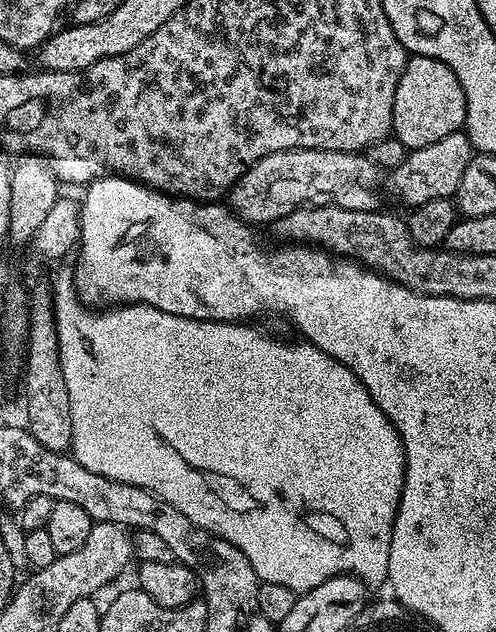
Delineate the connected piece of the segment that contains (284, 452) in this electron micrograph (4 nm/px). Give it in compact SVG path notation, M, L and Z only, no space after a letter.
M61 270L54 276L51 293L53 296L53 311L57 317L57 343L59 344L59 352L61 353L61 365L64 366L63 380L67 380L67 392L73 405L73 444L71 454L72 457L78 460L83 459L84 466L91 472L95 472L99 476L105 476L107 480L111 480L112 482L122 482L135 488L141 488L147 492L151 492L157 498L163 499L167 504L171 504L171 508L177 508L179 512L183 512L183 516L187 516L187 520L191 520L191 524L195 524L199 528L203 528L207 532L219 536L227 544L233 544L235 548L239 548L239 552L243 552L243 556L247 556L247 560L251 560L251 568L255 568L257 577L261 582L283 584L283 588L291 588L299 596L306 594L311 588L319 588L319 584L325 582L325 570L329 570L329 556L333 556L333 548L331 546L341 544L337 536L351 536L351 534L391 534L391 532L373 532L373 526L357 526L359 516L361 516L361 508L363 508L363 504L359 504L359 500L361 500L361 474L363 474L363 470L369 464L369 444L367 444L365 434L363 434L363 430L359 426L367 418L383 416L383 412L371 400L371 396L364 384L341 362L331 356L327 356L322 350L315 348L309 342L302 341L300 343L301 346L292 346L289 342L280 342L277 338L268 338L265 334L258 334L257 331L252 330L252 325L249 324L238 324L235 322L193 323L190 318L171 316L154 306L142 306L140 304L122 304L116 308L101 308L98 310L87 308L86 303L81 301L77 293L75 278L70 271L68 274L67 271Z

